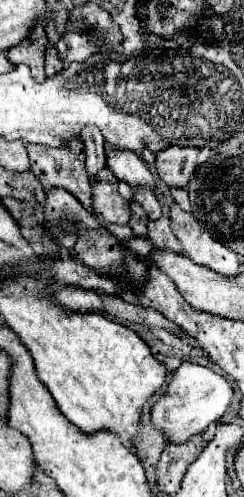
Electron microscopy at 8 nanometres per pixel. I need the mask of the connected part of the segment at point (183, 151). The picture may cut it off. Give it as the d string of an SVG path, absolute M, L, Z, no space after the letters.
M170 147L156 153L156 173L168 187L186 187L198 167L198 147Z

